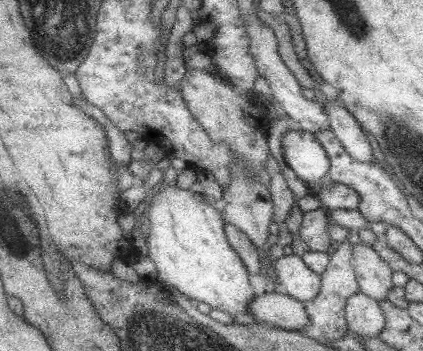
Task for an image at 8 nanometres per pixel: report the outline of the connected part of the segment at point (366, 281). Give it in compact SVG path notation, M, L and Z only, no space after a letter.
M363 242L352 245L352 262L359 292L378 302L385 300L393 288L389 265L377 256L371 245Z

